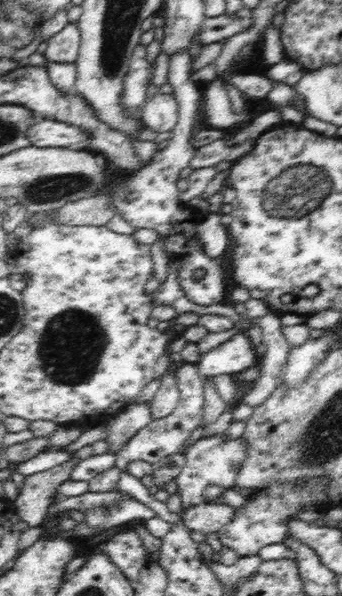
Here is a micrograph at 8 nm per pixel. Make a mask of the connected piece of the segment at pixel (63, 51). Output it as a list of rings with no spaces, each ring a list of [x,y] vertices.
[[[69,23],[60,32],[48,39],[44,56],[49,62],[75,63],[79,48],[79,28],[77,23]]]

